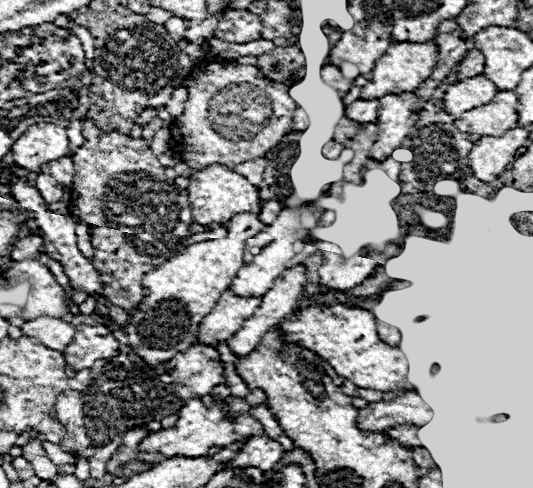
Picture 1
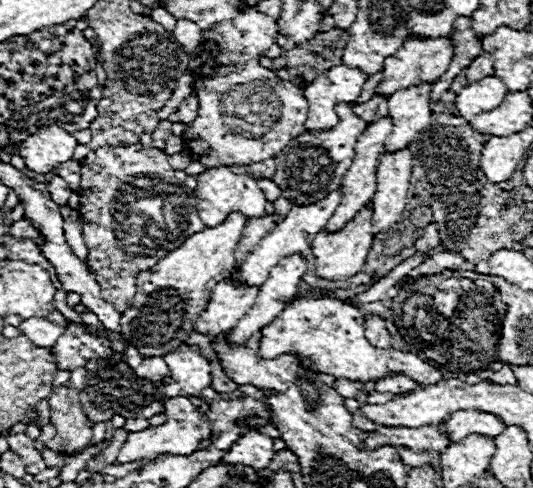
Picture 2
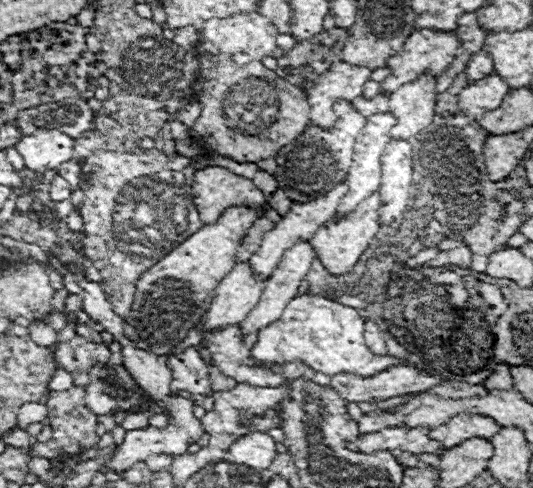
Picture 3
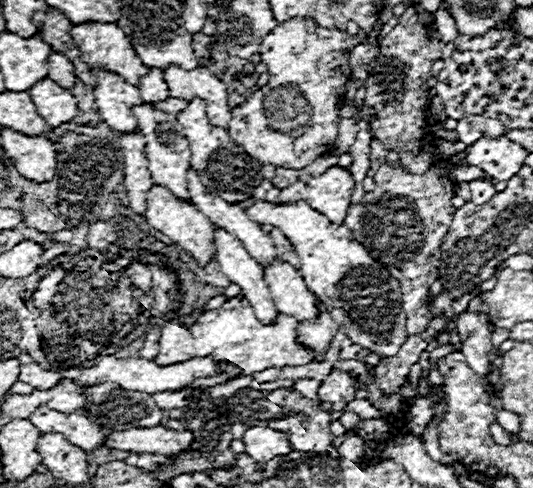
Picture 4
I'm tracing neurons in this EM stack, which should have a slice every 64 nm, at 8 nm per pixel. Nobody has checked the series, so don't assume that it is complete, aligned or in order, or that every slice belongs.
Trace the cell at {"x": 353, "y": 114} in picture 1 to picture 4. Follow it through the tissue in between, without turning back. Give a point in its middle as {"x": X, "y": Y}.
{"x": 173, "y": 107}

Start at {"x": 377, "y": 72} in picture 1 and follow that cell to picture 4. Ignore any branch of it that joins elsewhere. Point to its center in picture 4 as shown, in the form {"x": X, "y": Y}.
{"x": 104, "y": 47}

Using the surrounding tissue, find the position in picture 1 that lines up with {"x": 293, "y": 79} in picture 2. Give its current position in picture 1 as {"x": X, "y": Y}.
{"x": 284, "y": 77}

